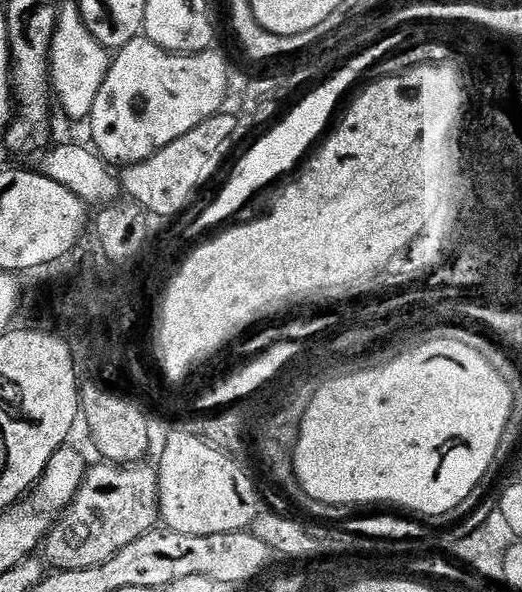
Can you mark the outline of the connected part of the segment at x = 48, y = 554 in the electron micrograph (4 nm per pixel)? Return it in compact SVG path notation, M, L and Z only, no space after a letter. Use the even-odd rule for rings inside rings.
M150 463L94 465L82 480L73 502L45 535L44 565L53 572L101 566L119 548L127 548L127 544L150 533L159 519L157 472Z

